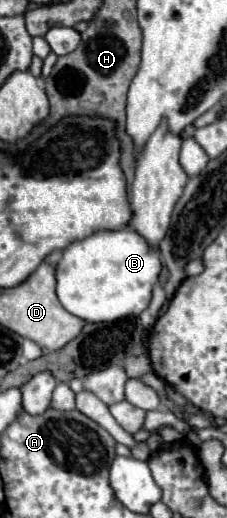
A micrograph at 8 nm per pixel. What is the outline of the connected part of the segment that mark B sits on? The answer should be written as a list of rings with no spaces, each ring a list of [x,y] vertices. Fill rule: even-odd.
[[[127,228],[121,230],[101,230],[83,240],[71,242],[61,262],[57,264],[57,296],[63,308],[87,322],[115,322],[127,316],[139,316],[151,302],[153,286],[157,284],[161,274],[161,252],[159,248],[151,248],[149,242]]]

